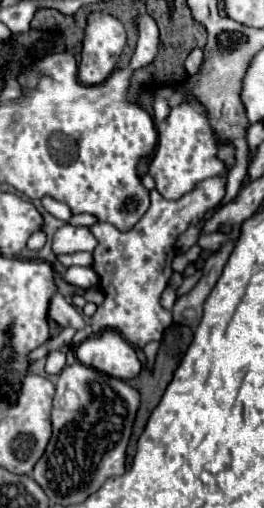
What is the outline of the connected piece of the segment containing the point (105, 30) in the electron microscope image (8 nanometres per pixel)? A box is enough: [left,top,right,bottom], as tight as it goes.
[78,17,126,85]

